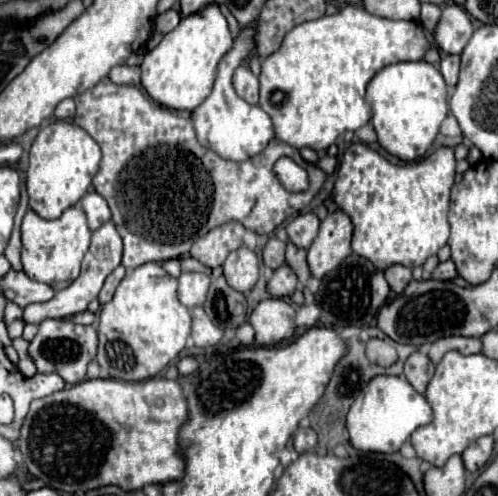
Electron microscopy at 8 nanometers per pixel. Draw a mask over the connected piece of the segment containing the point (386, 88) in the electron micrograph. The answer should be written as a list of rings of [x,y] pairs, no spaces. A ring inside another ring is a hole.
[[[397,62],[385,66],[367,86],[367,102],[373,110],[371,124],[377,132],[379,144],[393,156],[413,162],[423,158],[433,144],[441,122],[449,112],[447,86],[437,66],[419,62]]]

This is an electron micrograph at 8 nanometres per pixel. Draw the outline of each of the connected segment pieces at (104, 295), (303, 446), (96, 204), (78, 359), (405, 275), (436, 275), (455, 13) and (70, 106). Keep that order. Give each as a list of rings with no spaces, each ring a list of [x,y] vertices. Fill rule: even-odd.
[[[117,266],[117,268],[107,276],[107,280],[105,280],[105,284],[103,284],[101,292],[99,292],[99,302],[101,302],[101,304],[107,304],[107,302],[113,298],[115,290],[117,290],[117,286],[119,286],[119,282],[121,282],[123,278],[125,278],[125,266]]]
[[[299,428],[293,436],[293,446],[297,452],[309,452],[313,450],[317,444],[315,440],[315,432],[313,430],[305,430],[305,428]]]
[[[87,192],[83,198],[81,198],[81,206],[87,214],[87,222],[89,222],[89,228],[91,230],[97,230],[101,228],[105,222],[111,220],[111,210],[109,210],[109,204],[97,194],[97,192]]]
[[[43,320],[37,336],[31,340],[29,354],[39,372],[57,372],[67,384],[77,384],[85,380],[87,364],[97,354],[97,332],[93,326],[81,326],[65,320]]]
[[[395,264],[395,266],[389,266],[389,268],[385,270],[385,278],[387,278],[391,290],[393,290],[395,294],[401,294],[401,292],[405,290],[405,286],[413,280],[413,274],[411,274],[411,270],[409,270],[407,266]]]
[[[447,260],[447,262],[439,262],[439,266],[431,272],[429,278],[433,278],[433,280],[453,280],[455,276],[457,276],[455,264],[451,260]]]
[[[449,4],[443,8],[441,24],[437,24],[435,42],[447,54],[461,54],[473,34],[473,22],[463,6]]]
[[[73,98],[63,100],[55,108],[55,118],[59,118],[59,120],[73,120],[73,116],[75,116],[75,100]]]

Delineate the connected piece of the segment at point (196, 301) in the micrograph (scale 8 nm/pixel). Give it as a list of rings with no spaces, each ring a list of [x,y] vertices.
[[[183,272],[179,276],[179,290],[177,290],[181,304],[185,304],[187,308],[201,306],[207,296],[209,282],[211,280],[205,272]]]

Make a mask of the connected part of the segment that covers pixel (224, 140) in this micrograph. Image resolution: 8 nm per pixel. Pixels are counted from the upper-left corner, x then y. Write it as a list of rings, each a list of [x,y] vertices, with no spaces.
[[[253,28],[241,30],[241,34],[235,38],[233,48],[227,52],[225,60],[221,60],[219,64],[213,92],[207,96],[205,102],[201,102],[193,110],[193,124],[195,124],[197,140],[205,144],[205,148],[213,148],[219,156],[225,156],[229,160],[247,160],[259,154],[261,150],[265,150],[265,146],[275,140],[275,130],[273,130],[273,122],[269,114],[263,112],[259,106],[251,106],[243,98],[239,98],[231,84],[231,76],[235,68],[241,66],[243,60],[253,50],[253,32],[255,32]]]

